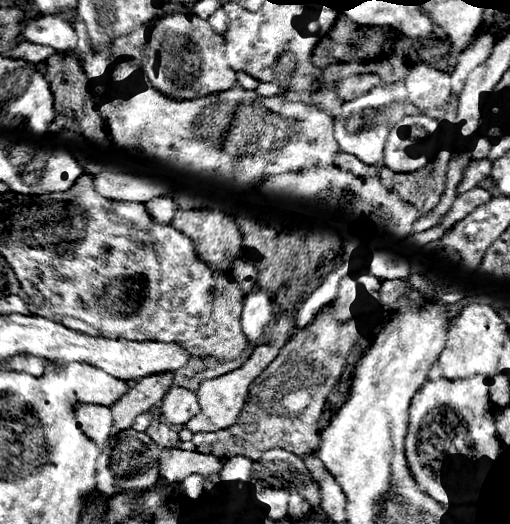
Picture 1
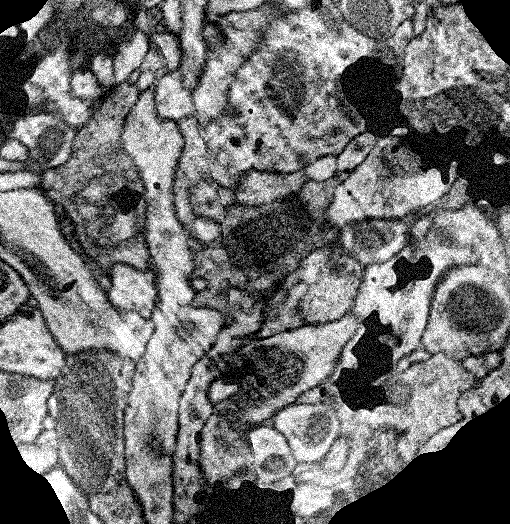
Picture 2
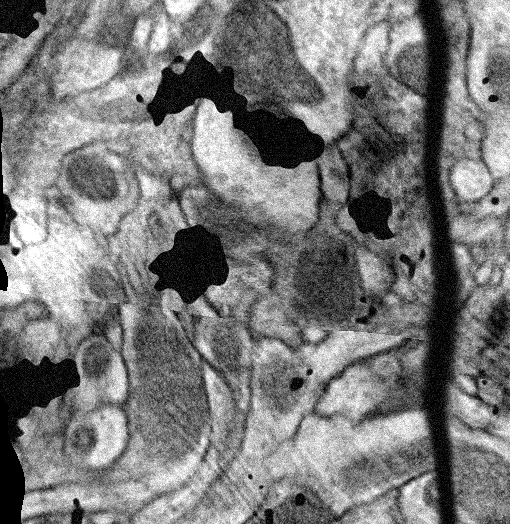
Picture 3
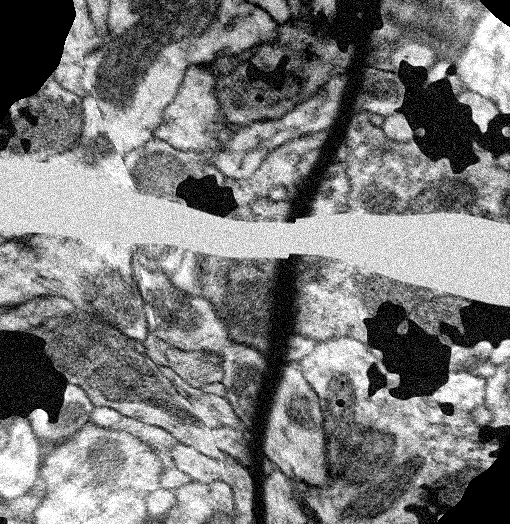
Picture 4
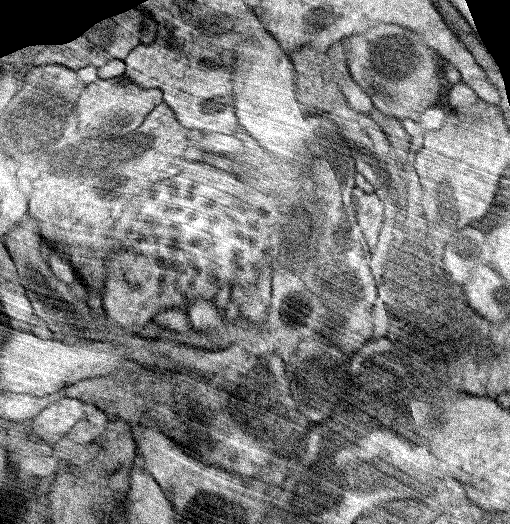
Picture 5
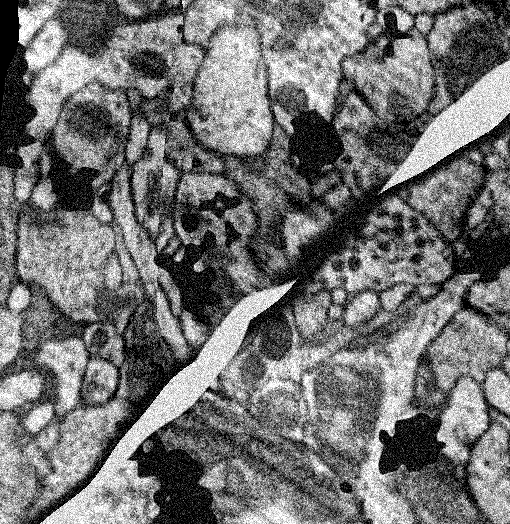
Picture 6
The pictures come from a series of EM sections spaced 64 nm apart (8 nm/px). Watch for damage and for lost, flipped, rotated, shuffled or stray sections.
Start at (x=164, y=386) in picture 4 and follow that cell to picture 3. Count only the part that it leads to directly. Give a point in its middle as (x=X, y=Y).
(x=162, y=360)

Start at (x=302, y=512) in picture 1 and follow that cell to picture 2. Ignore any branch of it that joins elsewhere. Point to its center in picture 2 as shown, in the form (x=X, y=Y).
(x=11, y=150)

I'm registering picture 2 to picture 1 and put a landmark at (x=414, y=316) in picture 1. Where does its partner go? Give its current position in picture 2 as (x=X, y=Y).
(x=80, y=317)

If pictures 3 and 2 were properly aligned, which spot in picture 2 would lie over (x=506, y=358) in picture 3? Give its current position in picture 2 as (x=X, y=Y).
(x=54, y=130)

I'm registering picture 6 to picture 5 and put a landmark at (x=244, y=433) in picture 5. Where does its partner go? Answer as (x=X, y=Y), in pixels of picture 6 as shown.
(x=375, y=418)

